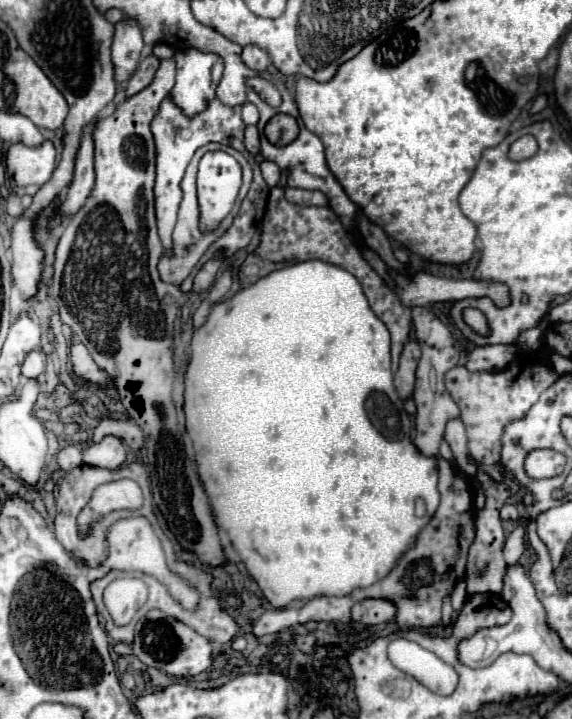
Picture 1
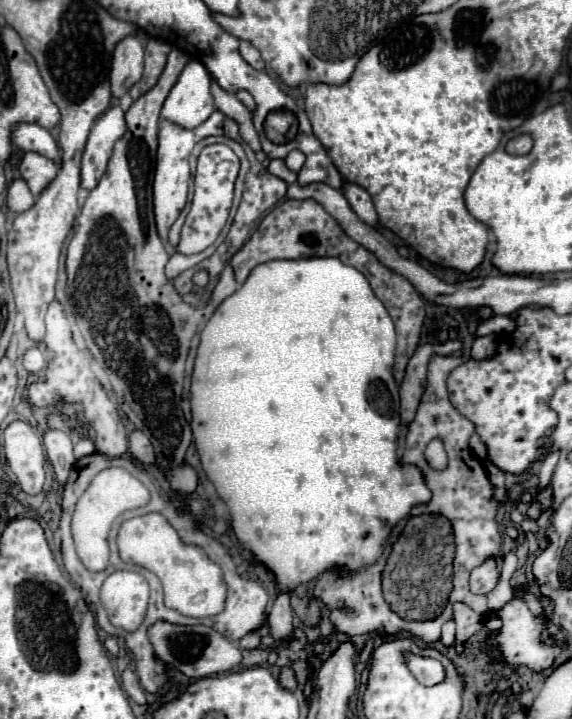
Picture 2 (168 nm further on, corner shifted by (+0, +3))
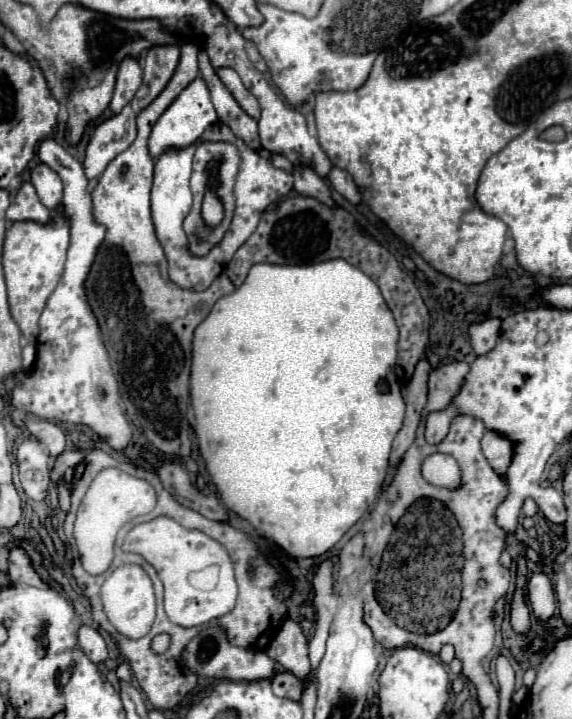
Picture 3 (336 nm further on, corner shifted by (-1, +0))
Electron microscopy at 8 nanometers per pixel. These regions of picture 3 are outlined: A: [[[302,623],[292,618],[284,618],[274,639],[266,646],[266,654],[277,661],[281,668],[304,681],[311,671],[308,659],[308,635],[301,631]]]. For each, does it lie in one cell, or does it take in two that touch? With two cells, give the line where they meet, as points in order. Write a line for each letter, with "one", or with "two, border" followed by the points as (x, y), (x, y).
A: one

